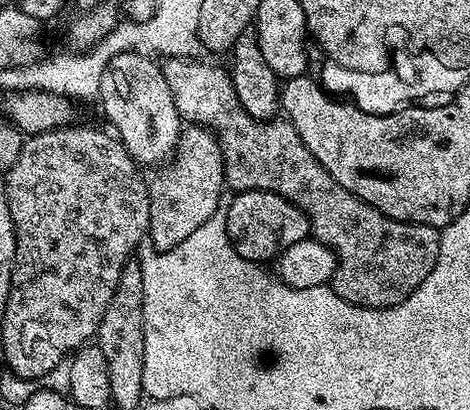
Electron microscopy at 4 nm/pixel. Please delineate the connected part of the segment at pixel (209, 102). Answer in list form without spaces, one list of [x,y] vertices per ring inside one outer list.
[[[170,56],[161,64],[163,78],[167,78],[167,86],[171,86],[171,98],[175,98],[175,110],[179,110],[182,121],[190,124],[201,124],[217,135],[217,141],[223,154],[223,170],[225,183],[234,193],[250,192],[258,188],[271,194],[279,194],[287,198],[309,219],[309,231],[312,239],[323,242],[337,255],[337,269],[331,281],[331,287],[339,298],[364,308],[393,308],[403,302],[416,290],[419,282],[431,274],[435,262],[439,258],[439,242],[441,233],[438,229],[422,224],[412,224],[391,218],[375,206],[360,200],[355,194],[343,190],[327,170],[303,146],[303,138],[299,138],[299,130],[291,121],[284,118],[272,120],[256,120],[247,114],[235,94],[233,79],[228,71],[217,64],[208,64],[202,58],[186,58]]]

